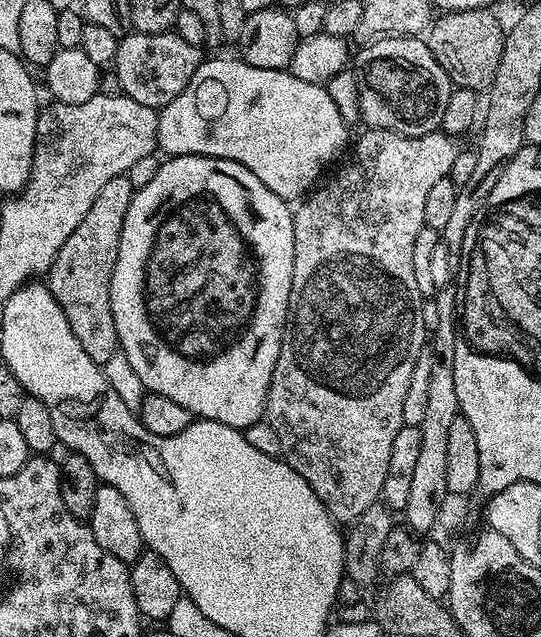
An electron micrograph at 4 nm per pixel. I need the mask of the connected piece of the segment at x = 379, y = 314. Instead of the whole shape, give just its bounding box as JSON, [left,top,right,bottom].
[264,129,459,525]

